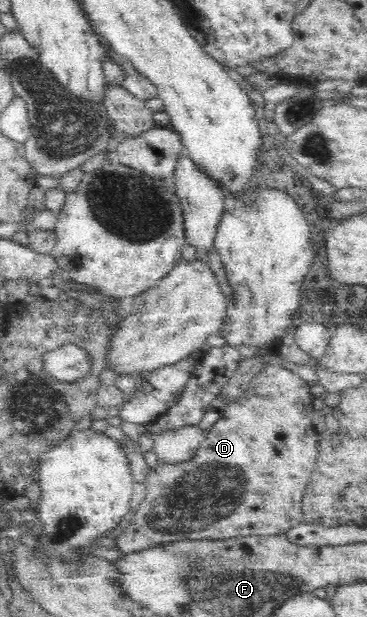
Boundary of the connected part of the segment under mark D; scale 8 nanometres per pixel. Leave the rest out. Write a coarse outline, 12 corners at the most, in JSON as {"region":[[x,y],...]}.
{"region":[[264,364],[195,458],[157,463],[116,539],[280,535],[305,520],[310,386]]}

